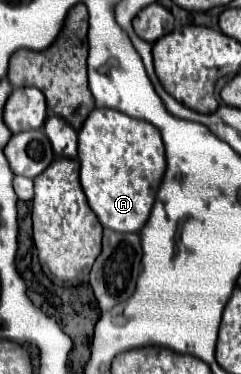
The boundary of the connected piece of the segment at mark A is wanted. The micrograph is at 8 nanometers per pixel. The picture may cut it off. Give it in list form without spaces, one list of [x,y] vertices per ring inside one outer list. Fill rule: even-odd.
[[[95,108],[79,130],[77,158],[81,164],[81,186],[87,202],[103,228],[117,232],[139,232],[149,218],[151,206],[155,202],[157,188],[165,172],[165,148],[159,130],[143,120],[133,120],[123,112],[111,108]]]

